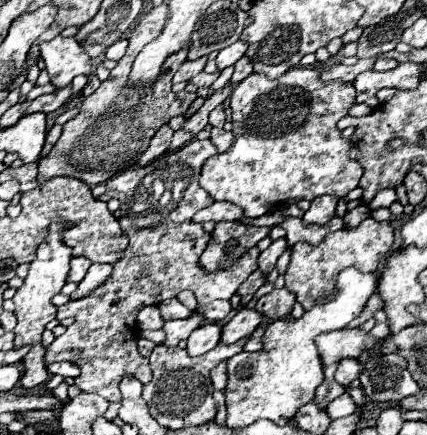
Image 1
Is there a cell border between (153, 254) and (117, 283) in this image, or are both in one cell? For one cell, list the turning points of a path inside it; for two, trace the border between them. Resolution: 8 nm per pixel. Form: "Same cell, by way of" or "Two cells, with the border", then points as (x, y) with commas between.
Same cell, by way of (125, 276)

